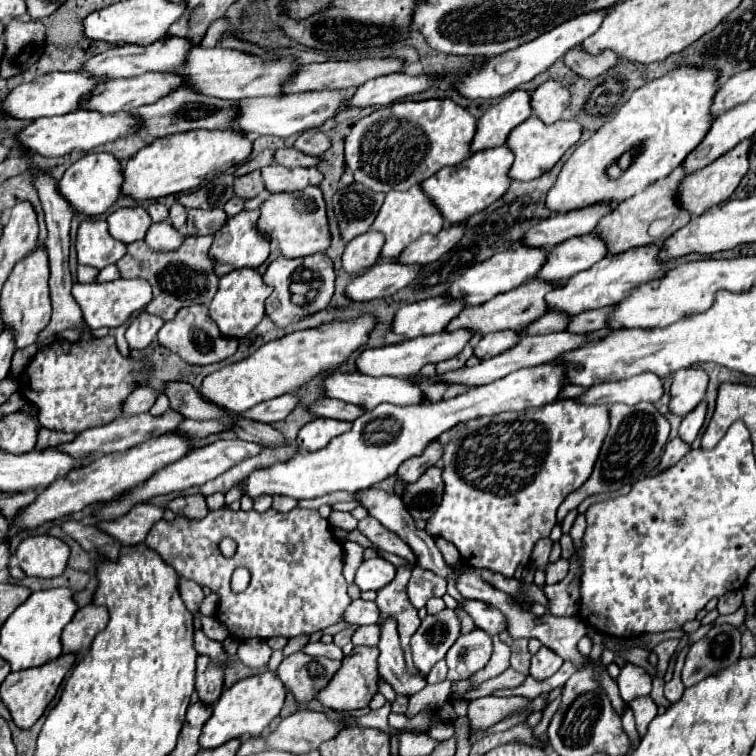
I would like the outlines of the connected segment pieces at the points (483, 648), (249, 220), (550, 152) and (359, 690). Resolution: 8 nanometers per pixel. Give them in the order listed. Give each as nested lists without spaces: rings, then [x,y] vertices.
[[[481,628],[461,632],[457,642],[449,648],[445,660],[449,666],[449,680],[465,680],[473,672],[481,670],[491,656],[491,636]]]
[[[249,210],[249,212],[239,212],[237,216],[229,218],[225,226],[213,236],[213,244],[209,250],[209,258],[213,258],[215,274],[223,276],[239,268],[259,268],[267,256],[269,256],[269,242],[259,236],[257,232],[257,218],[259,210]]]
[[[535,116],[527,118],[525,122],[521,122],[517,128],[513,128],[513,132],[507,138],[507,148],[515,154],[515,162],[509,170],[509,178],[511,180],[533,180],[537,176],[541,176],[543,172],[551,170],[553,164],[559,162],[559,158],[565,154],[565,150],[569,146],[573,146],[579,138],[581,138],[581,130],[583,126],[573,122],[573,120],[559,120],[555,124],[545,124],[541,120],[537,120]]]
[[[355,646],[359,650],[355,650],[353,654],[345,656],[341,662],[341,670],[337,670],[337,674],[329,680],[329,686],[321,688],[317,694],[317,700],[325,706],[325,708],[333,708],[337,712],[351,712],[357,708],[365,708],[371,700],[371,696],[377,692],[377,648],[369,648],[369,646]]]

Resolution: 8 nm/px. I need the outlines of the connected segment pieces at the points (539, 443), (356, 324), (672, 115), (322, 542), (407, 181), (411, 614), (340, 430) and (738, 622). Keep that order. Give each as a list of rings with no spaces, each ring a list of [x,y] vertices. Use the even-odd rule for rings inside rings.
[[[561,398],[525,412],[503,412],[493,418],[475,418],[465,426],[453,426],[437,438],[443,444],[443,502],[427,520],[427,534],[441,536],[457,546],[465,564],[489,568],[513,576],[519,564],[527,564],[533,544],[549,536],[557,508],[567,494],[577,490],[593,472],[601,442],[609,432],[609,406],[585,406],[575,398]]]
[[[367,312],[353,320],[333,320],[317,328],[285,334],[283,338],[263,344],[245,360],[229,364],[209,374],[203,380],[199,392],[203,394],[203,398],[219,404],[221,408],[229,412],[245,412],[259,402],[265,402],[265,400],[271,400],[301,388],[303,384],[307,384],[321,372],[337,370],[343,362],[349,360],[349,356],[357,348],[369,342],[369,334],[375,328],[375,322],[377,322],[375,316]]]
[[[677,66],[665,76],[637,88],[609,122],[605,122],[587,142],[577,146],[559,172],[555,186],[549,190],[545,206],[553,212],[567,212],[601,200],[613,200],[619,204],[645,190],[649,184],[665,178],[709,132],[709,126],[713,124],[711,106],[719,90],[717,80],[717,70]],[[625,152],[633,156],[631,166],[617,180],[611,180],[607,168]]]
[[[223,506],[201,520],[175,516],[171,522],[155,522],[145,544],[157,550],[181,578],[209,586],[219,594],[215,616],[237,640],[313,634],[343,622],[343,614],[351,604],[343,578],[343,546],[335,542],[329,522],[317,510],[233,512]],[[225,536],[237,542],[237,552],[231,558],[225,558],[219,550],[219,542]],[[239,566],[251,572],[251,584],[245,592],[233,594],[229,586],[231,574]]]
[[[403,100],[395,102],[391,106],[383,106],[375,110],[373,114],[361,118],[353,124],[349,136],[345,138],[345,164],[353,172],[355,182],[369,186],[377,192],[389,192],[389,190],[409,190],[415,184],[421,184],[425,178],[433,176],[437,170],[445,166],[455,166],[471,156],[469,144],[475,134],[477,120],[459,104],[453,100]]]
[[[397,568],[397,576],[393,578],[393,582],[389,582],[385,588],[381,588],[377,592],[375,604],[379,606],[381,620],[387,616],[393,616],[397,620],[401,648],[405,652],[405,664],[411,670],[411,674],[419,674],[411,662],[411,650],[409,650],[409,638],[411,638],[413,630],[417,630],[421,624],[417,610],[413,608],[413,604],[407,598],[409,576],[411,576],[411,568]]]
[[[315,418],[299,430],[297,446],[301,450],[321,450],[331,442],[331,438],[341,436],[349,430],[351,430],[349,422],[333,420],[333,418]]]
[[[742,605],[735,613],[729,615],[720,615],[717,620],[715,621],[714,625],[730,623],[733,626],[739,628],[741,625],[744,624],[745,620],[745,608]]]

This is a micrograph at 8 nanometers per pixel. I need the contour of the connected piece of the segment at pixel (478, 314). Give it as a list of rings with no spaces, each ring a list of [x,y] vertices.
[[[527,282],[523,286],[517,286],[517,290],[509,290],[505,294],[495,296],[493,300],[481,304],[481,306],[467,306],[455,320],[451,320],[451,324],[447,326],[447,330],[457,330],[457,328],[471,328],[475,332],[497,332],[497,330],[507,330],[507,328],[525,328],[529,326],[529,322],[535,322],[537,318],[545,316],[549,312],[549,306],[545,306],[545,294],[549,290],[561,288],[561,284],[555,282]]]

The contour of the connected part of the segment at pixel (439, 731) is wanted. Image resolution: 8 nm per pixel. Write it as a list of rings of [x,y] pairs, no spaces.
[[[435,724],[429,730],[429,736],[435,740],[449,740],[453,736],[453,724]]]

